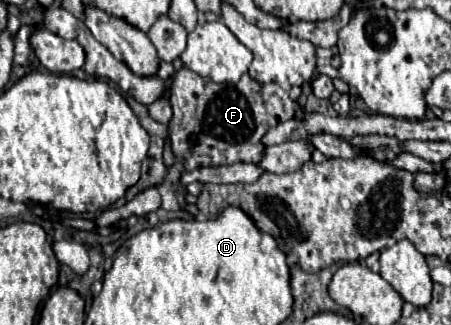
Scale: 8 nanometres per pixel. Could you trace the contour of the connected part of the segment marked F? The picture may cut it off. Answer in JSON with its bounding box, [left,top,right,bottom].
[168,68,298,172]

